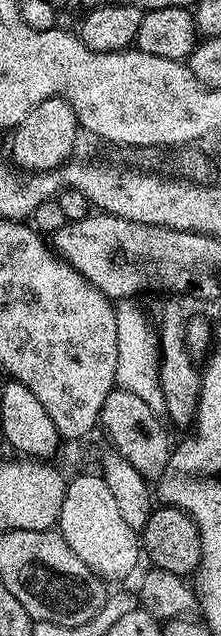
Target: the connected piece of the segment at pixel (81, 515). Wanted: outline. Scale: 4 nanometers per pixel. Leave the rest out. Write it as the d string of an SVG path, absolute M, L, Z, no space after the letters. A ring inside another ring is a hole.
M97 472L82 473L67 480L64 507L60 507L56 529L64 543L76 551L76 556L107 583L124 580L138 565L139 534L120 516L112 490Z

